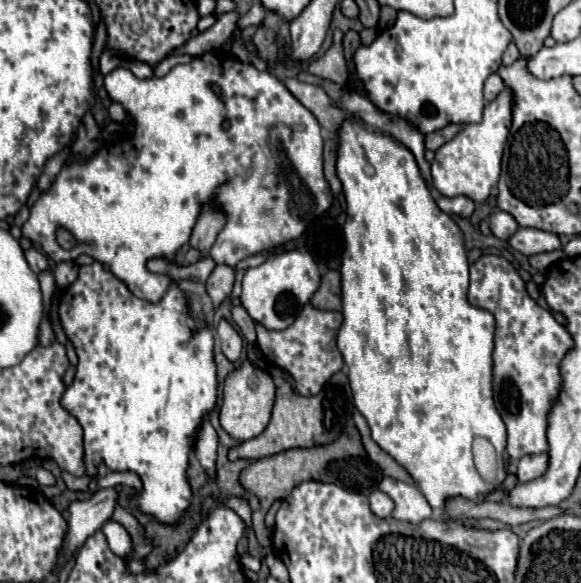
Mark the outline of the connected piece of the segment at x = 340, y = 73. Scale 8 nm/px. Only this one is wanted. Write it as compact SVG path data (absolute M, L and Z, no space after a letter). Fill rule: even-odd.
M334 30L334 46L312 64L312 68L308 68L310 74L332 80L336 84L346 84L348 82L348 70L346 70L346 62L342 56L342 32Z

